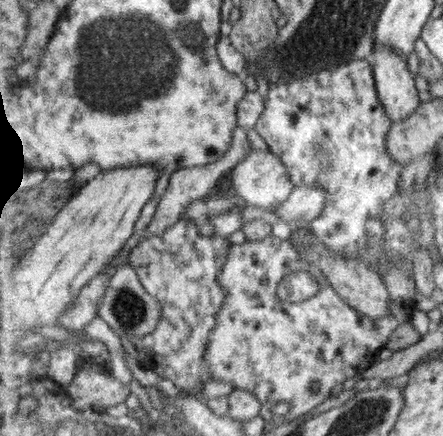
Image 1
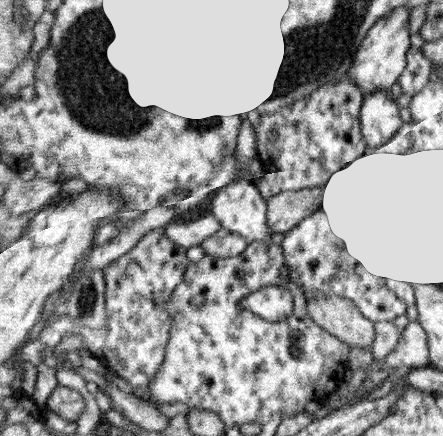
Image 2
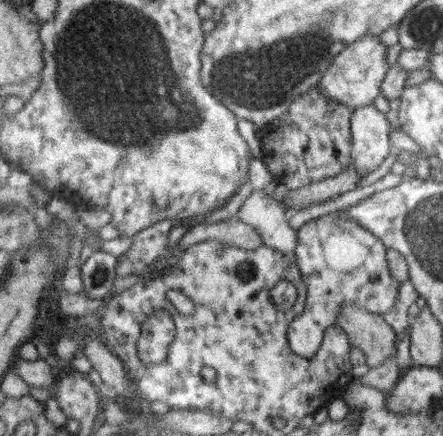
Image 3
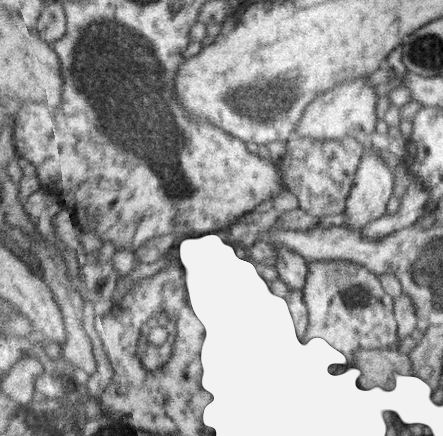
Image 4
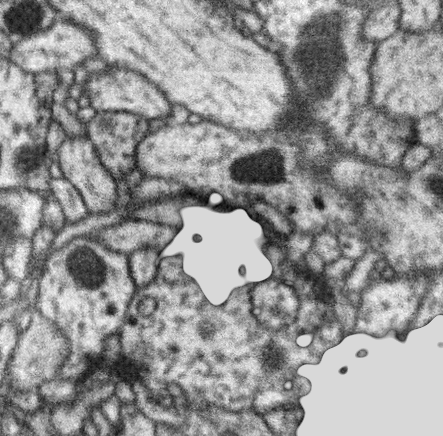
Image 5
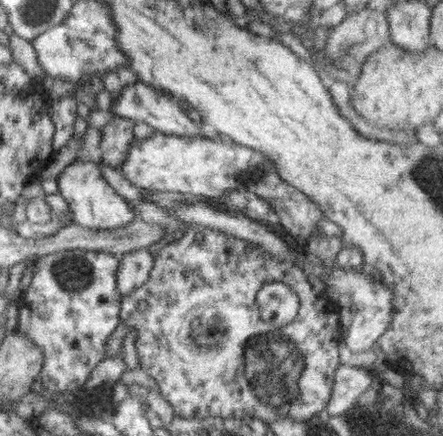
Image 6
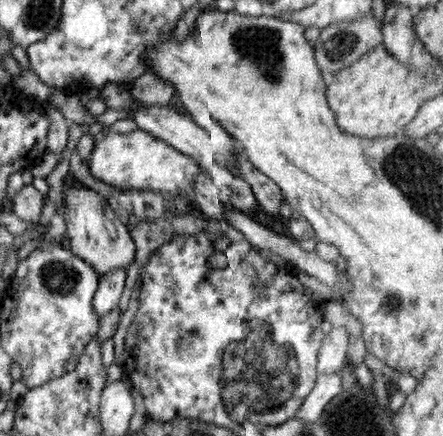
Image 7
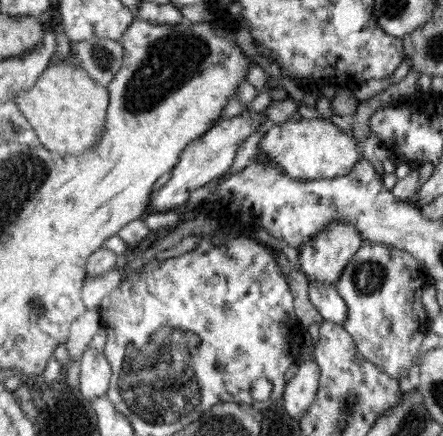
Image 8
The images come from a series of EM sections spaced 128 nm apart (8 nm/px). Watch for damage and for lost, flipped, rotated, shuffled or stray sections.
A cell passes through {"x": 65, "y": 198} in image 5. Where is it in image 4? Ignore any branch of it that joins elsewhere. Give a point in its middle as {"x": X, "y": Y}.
{"x": 412, "y": 208}

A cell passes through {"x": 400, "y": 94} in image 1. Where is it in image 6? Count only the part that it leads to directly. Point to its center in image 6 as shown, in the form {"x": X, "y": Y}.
{"x": 95, "y": 207}

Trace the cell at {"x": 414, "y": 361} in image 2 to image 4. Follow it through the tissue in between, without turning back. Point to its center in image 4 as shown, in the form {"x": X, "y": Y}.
{"x": 438, "y": 339}

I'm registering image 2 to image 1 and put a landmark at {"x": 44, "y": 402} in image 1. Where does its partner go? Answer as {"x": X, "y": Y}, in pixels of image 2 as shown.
{"x": 8, "y": 414}

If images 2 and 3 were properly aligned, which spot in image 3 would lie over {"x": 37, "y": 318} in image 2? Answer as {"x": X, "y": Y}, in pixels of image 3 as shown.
{"x": 45, "y": 315}

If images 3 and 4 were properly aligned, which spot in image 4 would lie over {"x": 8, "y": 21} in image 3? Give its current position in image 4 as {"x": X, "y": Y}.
{"x": 5, "y": 17}

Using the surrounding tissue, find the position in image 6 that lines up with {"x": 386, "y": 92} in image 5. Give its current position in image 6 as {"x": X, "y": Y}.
{"x": 387, "y": 92}

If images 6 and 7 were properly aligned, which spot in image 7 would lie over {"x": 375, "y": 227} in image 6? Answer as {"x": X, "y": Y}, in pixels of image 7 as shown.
{"x": 354, "y": 218}

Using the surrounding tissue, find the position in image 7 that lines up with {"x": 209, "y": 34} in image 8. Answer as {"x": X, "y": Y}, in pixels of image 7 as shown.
{"x": 226, "y": 25}

